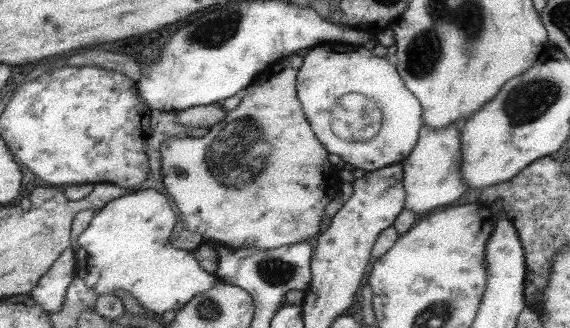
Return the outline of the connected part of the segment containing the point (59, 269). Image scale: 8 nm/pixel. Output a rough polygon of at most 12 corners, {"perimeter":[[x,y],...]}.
{"perimeter":[[70,246],[28,296],[45,312],[59,312],[76,276]]}

